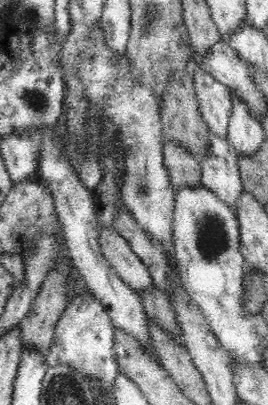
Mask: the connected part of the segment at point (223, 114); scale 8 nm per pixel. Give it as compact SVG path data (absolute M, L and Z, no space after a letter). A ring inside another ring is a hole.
M202 67L193 70L192 76L202 119L214 135L227 138L233 106L231 91Z

